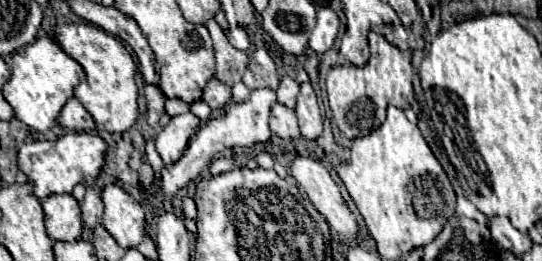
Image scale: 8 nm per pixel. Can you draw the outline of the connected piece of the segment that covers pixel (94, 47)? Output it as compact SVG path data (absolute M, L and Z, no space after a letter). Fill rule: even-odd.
M78 22L78 24L56 24L52 28L56 44L74 58L86 72L86 80L74 88L74 98L90 112L94 122L108 132L124 132L138 118L138 88L134 82L136 64L124 44L106 34L102 28Z

